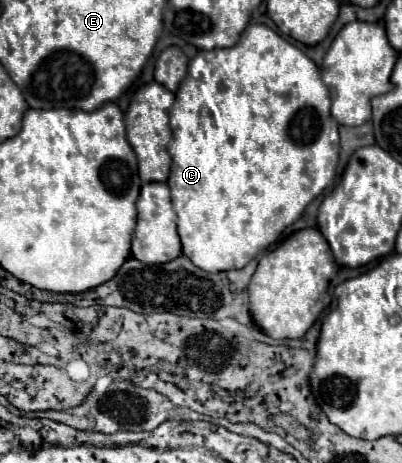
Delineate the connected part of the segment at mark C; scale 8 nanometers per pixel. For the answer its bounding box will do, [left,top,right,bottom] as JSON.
[167,24,339,272]

